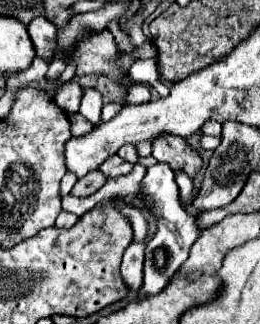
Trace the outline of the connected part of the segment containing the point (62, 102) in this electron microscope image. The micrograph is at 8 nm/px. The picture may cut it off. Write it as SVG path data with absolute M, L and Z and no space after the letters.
M76 82L64 84L58 89L53 100L67 114L72 114L78 111L82 98L81 87Z

